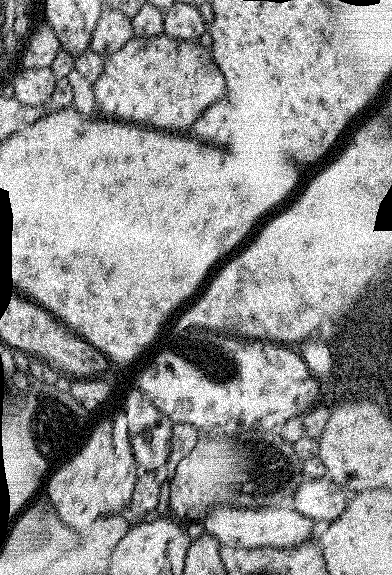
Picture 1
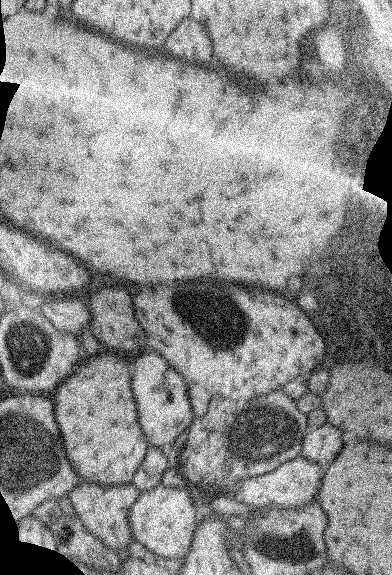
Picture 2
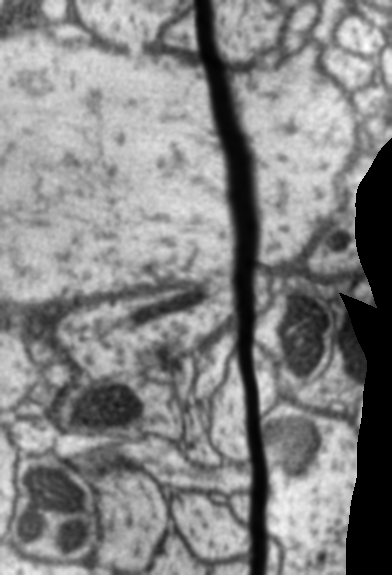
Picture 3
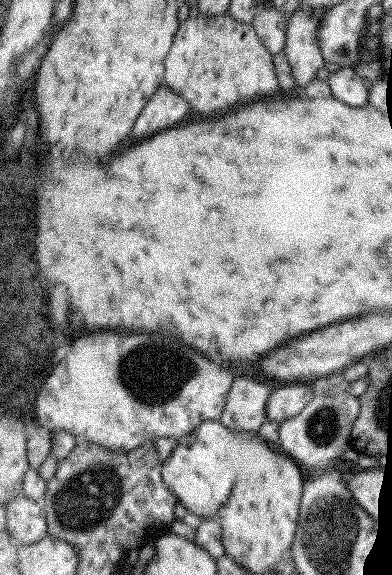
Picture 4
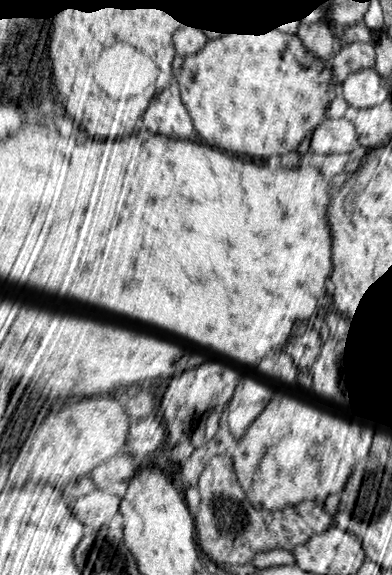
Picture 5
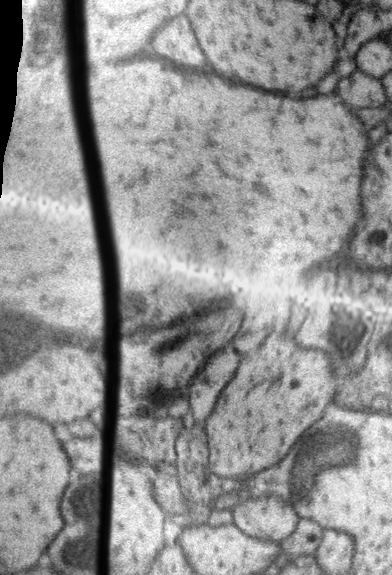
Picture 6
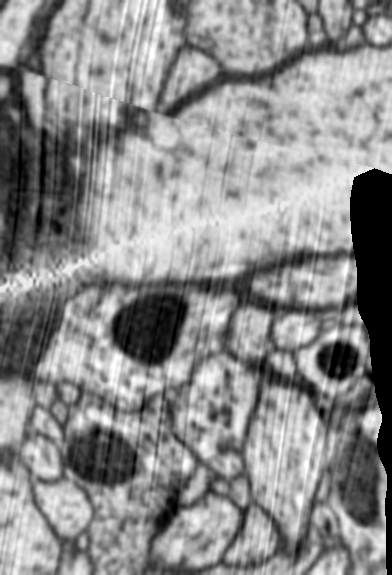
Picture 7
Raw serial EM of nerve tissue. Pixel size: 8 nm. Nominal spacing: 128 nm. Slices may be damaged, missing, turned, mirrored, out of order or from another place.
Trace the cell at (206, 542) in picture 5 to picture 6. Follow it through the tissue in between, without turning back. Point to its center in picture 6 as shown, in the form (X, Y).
(200, 488)

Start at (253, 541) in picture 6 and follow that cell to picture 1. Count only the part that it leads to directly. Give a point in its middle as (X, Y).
(155, 555)

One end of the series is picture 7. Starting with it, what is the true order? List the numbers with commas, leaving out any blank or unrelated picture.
7, 4, 2, 1, 3, 6, 5

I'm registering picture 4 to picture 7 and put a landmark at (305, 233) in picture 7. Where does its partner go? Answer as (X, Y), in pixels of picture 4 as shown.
(309, 311)

